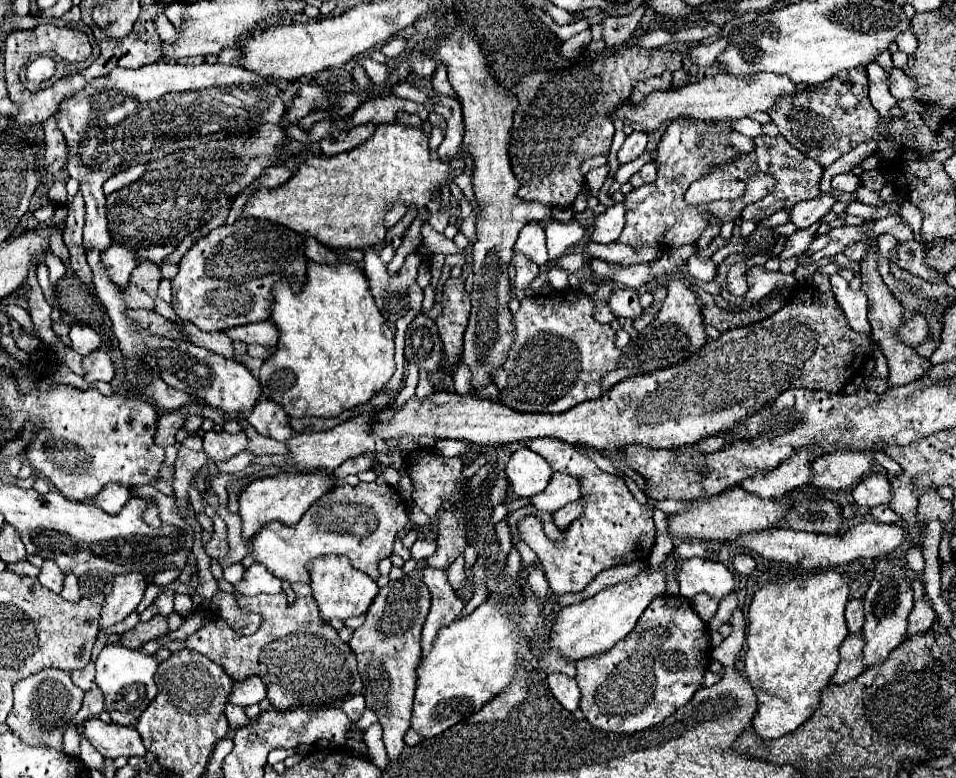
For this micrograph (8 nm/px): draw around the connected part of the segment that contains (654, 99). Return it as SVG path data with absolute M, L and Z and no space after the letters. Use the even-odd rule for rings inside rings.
M717 73L715 77L707 77L695 83L689 83L685 87L679 87L675 91L657 91L647 97L645 103L639 107L631 107L625 103L615 117L619 119L631 119L645 127L645 131L655 131L663 121L689 115L703 121L721 121L721 119L741 119L749 117L757 111L769 111L779 97L795 97L799 91L803 91L805 85L793 83L787 75L775 75L775 73L755 73L753 77L737 77L729 73Z

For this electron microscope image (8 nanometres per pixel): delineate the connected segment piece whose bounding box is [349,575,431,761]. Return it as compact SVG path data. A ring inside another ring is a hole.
M403 575L397 581L389 581L383 589L379 589L379 595L371 603L365 623L353 631L353 637L349 641L349 647L353 649L357 663L359 663L359 675L363 679L363 695L367 701L367 707L379 717L379 723L383 727L383 745L387 751L389 761L397 761L403 747L405 747L405 733L409 729L411 721L411 707L413 707L413 695L415 695L415 681L417 681L417 663L421 661L421 629L427 619L431 607L429 589L421 581L421 577Z

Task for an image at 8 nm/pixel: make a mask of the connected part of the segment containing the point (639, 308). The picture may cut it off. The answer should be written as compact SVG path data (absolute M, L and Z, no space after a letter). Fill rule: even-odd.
M615 289L609 299L609 307L615 317L627 317L635 321L643 315L643 305L639 303L639 293L635 289Z

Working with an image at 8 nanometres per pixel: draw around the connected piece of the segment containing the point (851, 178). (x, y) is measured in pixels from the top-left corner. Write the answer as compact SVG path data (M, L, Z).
M841 173L841 175L835 175L831 185L839 191L845 191L845 193L853 193L857 187L859 187L859 177L853 175L853 173Z

